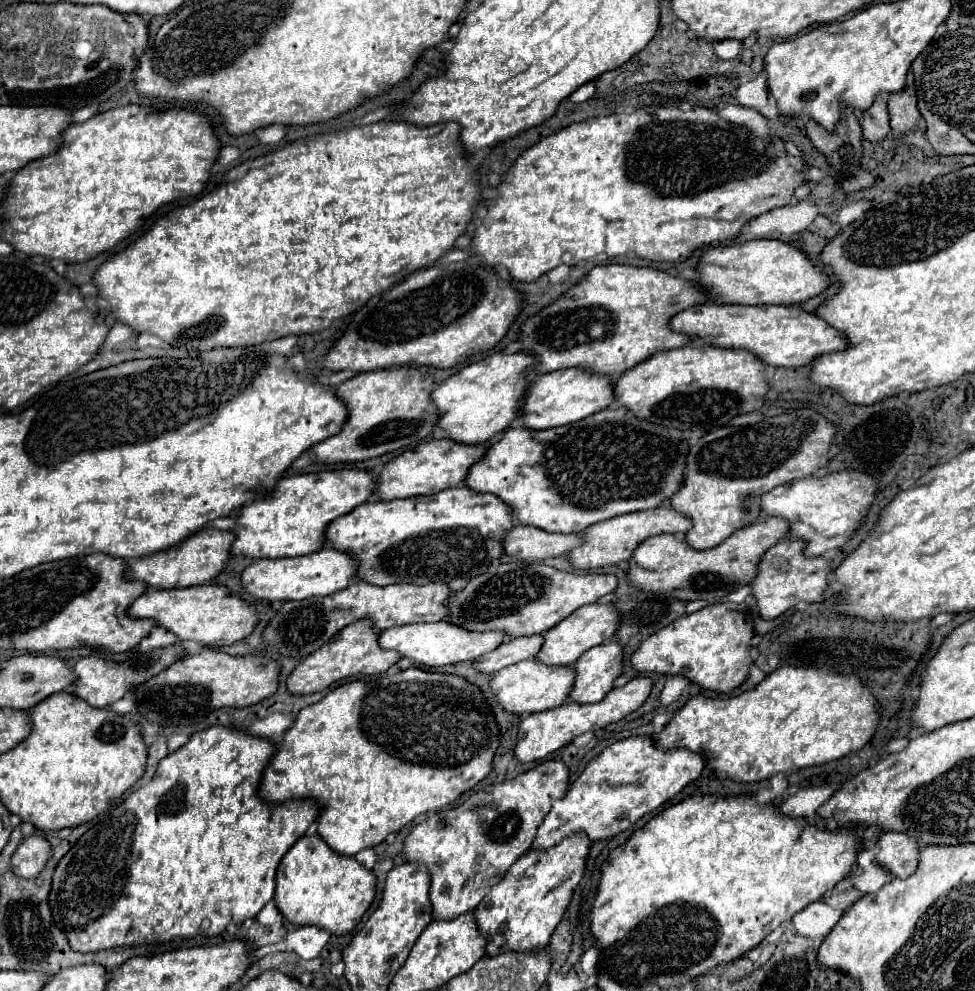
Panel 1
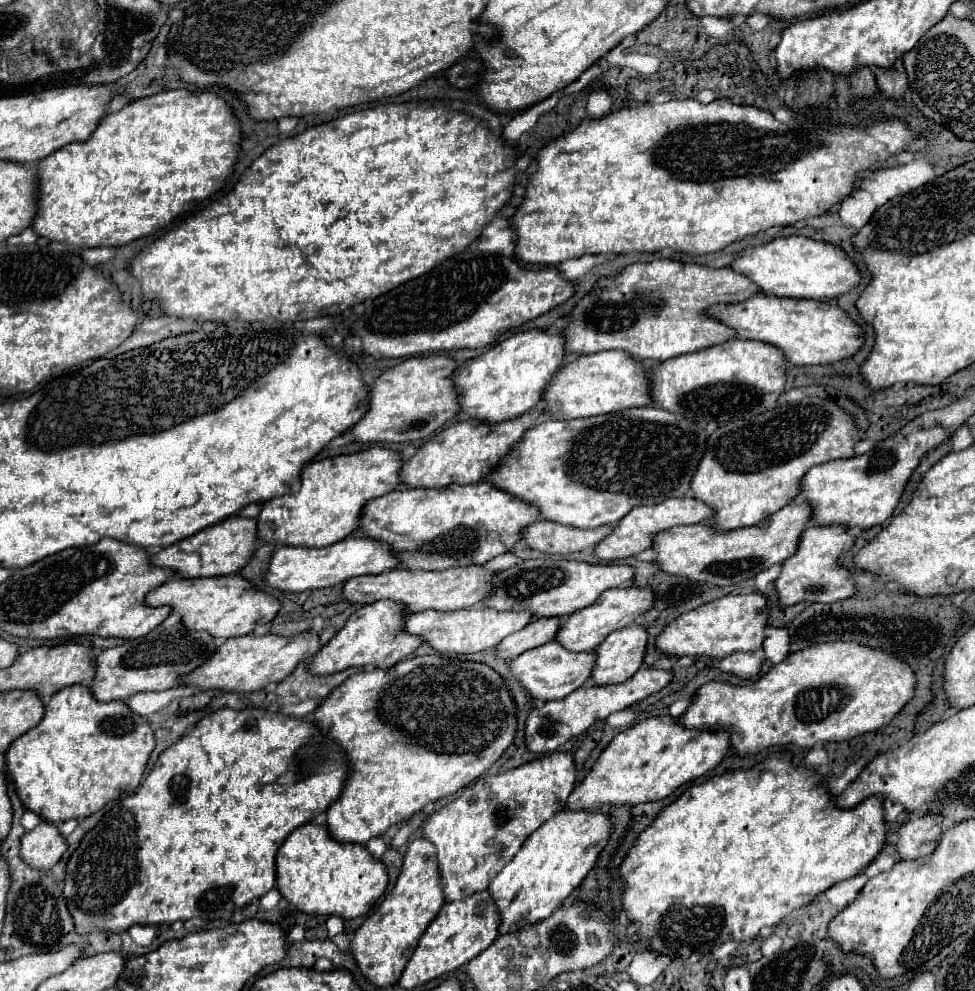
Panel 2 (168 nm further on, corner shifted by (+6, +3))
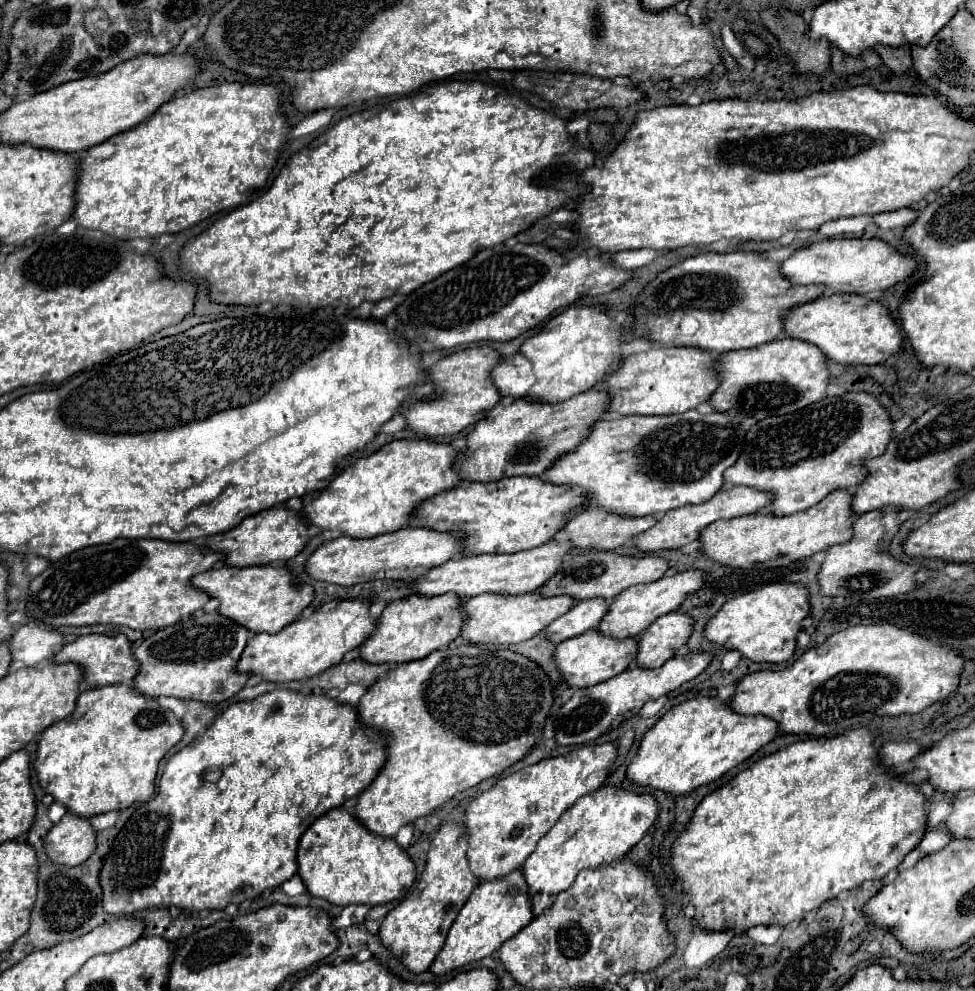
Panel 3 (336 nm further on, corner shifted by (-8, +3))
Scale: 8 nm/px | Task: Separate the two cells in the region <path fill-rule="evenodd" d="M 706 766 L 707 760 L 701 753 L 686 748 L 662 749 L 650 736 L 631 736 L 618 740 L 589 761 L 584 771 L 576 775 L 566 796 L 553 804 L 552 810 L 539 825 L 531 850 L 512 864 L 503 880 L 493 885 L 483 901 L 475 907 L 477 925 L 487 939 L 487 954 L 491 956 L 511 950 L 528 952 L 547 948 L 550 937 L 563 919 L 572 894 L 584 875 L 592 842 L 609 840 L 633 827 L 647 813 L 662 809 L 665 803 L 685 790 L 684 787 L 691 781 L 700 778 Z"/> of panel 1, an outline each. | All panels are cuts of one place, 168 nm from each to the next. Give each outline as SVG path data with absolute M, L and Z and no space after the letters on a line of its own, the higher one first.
M631 736L618 740L602 750L600 755L589 761L581 774L576 775L566 796L553 804L552 810L539 825L531 849L548 849L558 845L572 833L579 832L587 834L590 842L609 840L633 827L636 821L647 813L662 809L665 803L685 790L684 787L691 781L700 778L706 766L707 760L701 753L686 748L662 749L655 744L654 737Z
M579 832L548 849L531 849L512 864L503 880L486 892L483 901L475 907L475 917L487 939L489 956L511 950L528 952L547 948L584 875L591 844L587 834Z

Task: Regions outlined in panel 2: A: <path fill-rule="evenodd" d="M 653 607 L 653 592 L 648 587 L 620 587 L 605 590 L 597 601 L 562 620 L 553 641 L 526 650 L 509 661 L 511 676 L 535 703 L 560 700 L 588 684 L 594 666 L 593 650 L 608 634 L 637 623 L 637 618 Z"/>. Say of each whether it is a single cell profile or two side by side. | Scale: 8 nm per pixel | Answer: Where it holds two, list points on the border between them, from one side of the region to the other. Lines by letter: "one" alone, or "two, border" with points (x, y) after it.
A: two, border (553, 641), (556, 640), (570, 651), (592, 652)

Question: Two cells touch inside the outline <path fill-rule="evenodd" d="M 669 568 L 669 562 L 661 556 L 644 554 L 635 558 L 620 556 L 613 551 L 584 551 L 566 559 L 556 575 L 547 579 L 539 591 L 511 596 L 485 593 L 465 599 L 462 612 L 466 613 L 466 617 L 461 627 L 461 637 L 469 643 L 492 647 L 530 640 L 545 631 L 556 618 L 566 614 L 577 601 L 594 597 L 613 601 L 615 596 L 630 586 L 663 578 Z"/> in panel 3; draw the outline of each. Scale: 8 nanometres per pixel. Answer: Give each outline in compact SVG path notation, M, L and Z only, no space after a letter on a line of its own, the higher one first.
M584 551L578 556L570 556L569 559L566 559L556 575L547 579L539 591L543 596L567 595L573 596L573 599L577 599L577 601L594 597L613 601L615 596L630 586L663 578L669 568L671 568L669 562L661 556L644 554L635 558L634 556L620 556L613 551Z
M540 591L511 596L495 593L479 594L465 599L462 604L462 612L466 613L466 617L461 627L461 637L469 643L492 647L517 644L545 631L551 622L566 614L576 603L577 599L573 599L573 596L543 596Z

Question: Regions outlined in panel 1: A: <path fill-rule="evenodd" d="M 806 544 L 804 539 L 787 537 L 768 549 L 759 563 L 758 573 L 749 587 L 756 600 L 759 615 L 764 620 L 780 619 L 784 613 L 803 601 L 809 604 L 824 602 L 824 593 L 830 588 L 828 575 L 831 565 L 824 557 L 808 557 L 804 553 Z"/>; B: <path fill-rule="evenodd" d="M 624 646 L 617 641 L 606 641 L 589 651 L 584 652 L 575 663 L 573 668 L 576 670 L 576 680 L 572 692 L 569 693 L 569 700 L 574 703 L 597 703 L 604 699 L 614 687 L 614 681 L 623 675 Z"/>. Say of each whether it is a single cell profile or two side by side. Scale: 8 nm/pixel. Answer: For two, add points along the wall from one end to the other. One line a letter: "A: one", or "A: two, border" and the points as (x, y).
A: one
B: one

